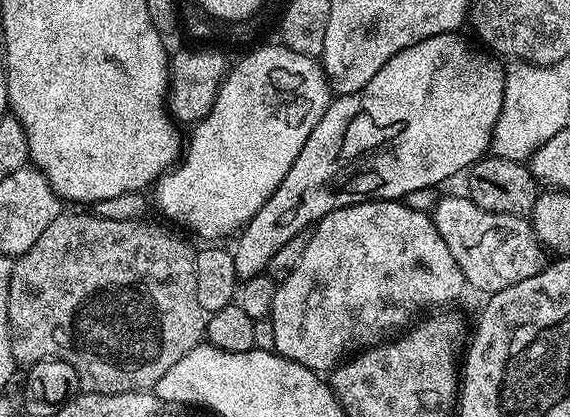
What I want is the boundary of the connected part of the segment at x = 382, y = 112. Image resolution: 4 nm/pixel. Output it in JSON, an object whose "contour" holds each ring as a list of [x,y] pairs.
{"contour":[[[459,31],[434,34],[434,38],[426,38],[414,46],[394,54],[394,58],[390,58],[390,62],[386,62],[386,66],[382,66],[382,70],[378,70],[378,74],[374,74],[374,78],[370,78],[370,82],[366,82],[366,86],[362,86],[362,90],[358,90],[354,94],[336,96],[333,99],[326,114],[322,114],[318,126],[314,126],[314,130],[310,130],[310,138],[306,138],[298,158],[294,158],[294,162],[290,166],[290,174],[286,174],[286,178],[282,178],[278,190],[274,190],[274,194],[262,206],[262,210],[258,210],[258,214],[254,214],[254,218],[250,218],[250,222],[245,224],[235,237],[234,243],[236,245],[231,245],[230,251],[234,258],[234,270],[241,281],[265,275],[270,258],[274,258],[274,254],[278,254],[278,250],[282,250],[282,246],[286,246],[286,242],[290,242],[290,238],[294,238],[299,232],[308,232],[318,221],[326,218],[326,214],[339,208],[361,204],[367,200],[404,200],[410,194],[423,188],[435,189],[436,184],[458,175],[459,172],[460,175],[467,173],[477,160],[484,159],[492,142],[494,126],[502,114],[502,98],[506,90],[506,78],[504,77],[506,68],[505,65],[500,65],[503,63],[491,51],[485,50],[475,43],[472,45],[470,41],[463,40],[460,35]]]}

